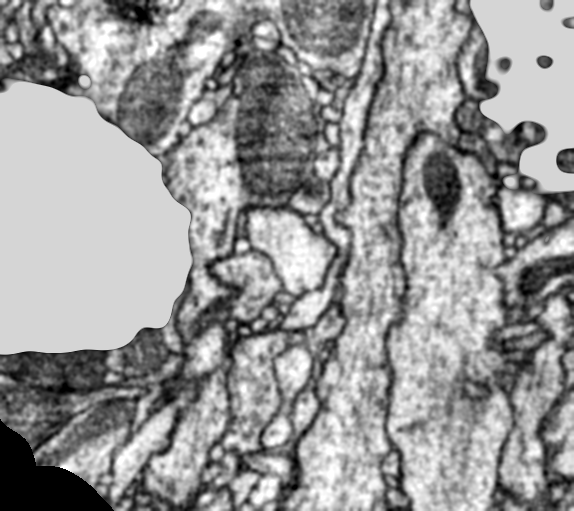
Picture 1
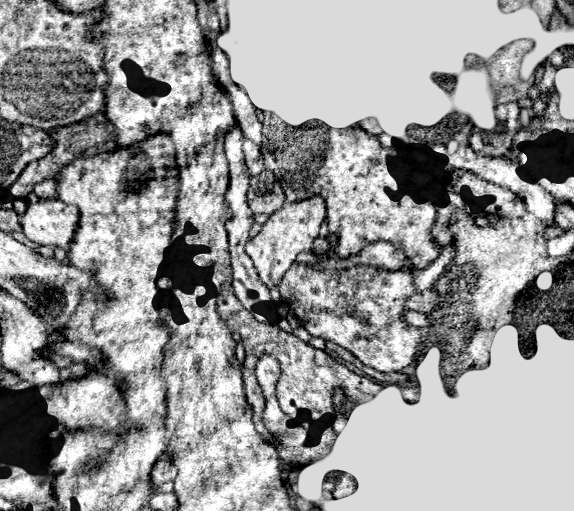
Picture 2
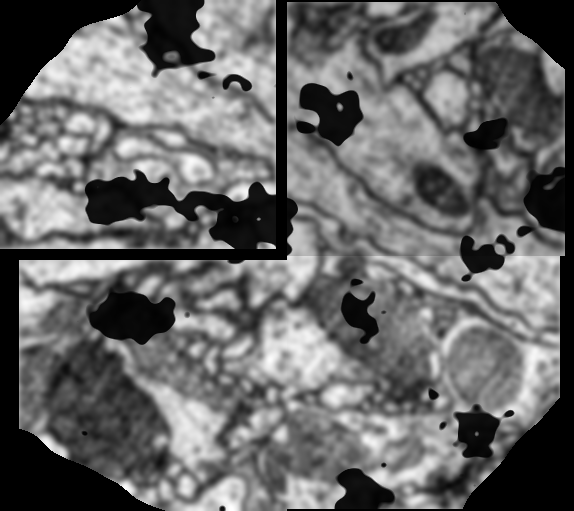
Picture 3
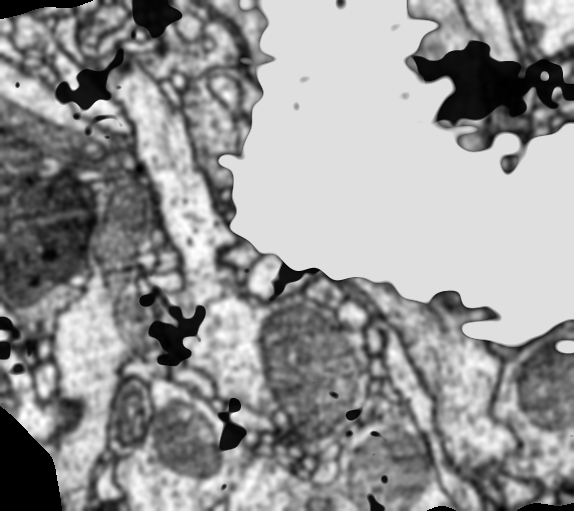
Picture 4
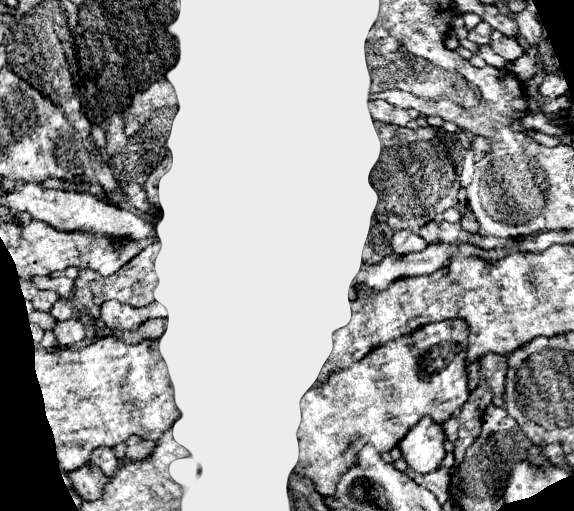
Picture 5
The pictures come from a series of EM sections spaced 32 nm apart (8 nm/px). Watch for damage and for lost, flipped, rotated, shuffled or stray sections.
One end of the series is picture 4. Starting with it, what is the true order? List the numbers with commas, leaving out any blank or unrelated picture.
4, 1, 3, 5, 2

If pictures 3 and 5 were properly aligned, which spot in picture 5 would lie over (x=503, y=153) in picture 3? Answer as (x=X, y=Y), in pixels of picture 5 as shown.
(x=477, y=406)

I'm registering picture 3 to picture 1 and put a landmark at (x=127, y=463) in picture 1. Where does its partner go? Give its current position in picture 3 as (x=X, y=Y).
(x=42, y=272)

